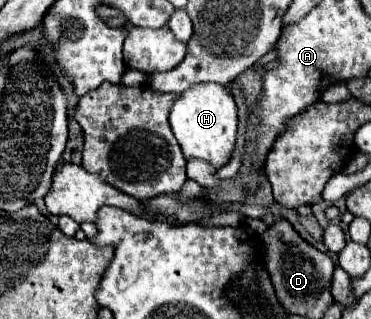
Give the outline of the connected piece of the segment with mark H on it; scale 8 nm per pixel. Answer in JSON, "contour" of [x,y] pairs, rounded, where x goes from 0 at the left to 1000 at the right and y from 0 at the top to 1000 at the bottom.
{"contour":[[[571,257],[523,263],[518,276],[496,282],[491,301],[469,320],[458,351],[458,395],[501,502],[534,495],[566,508],[577,527],[598,527],[620,508],[625,476],[636,464],[642,408],[636,320],[598,263]]]}

